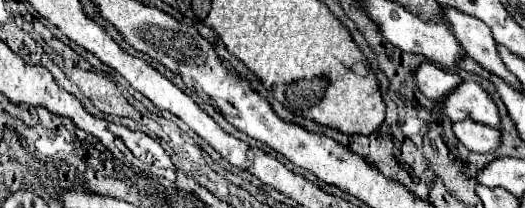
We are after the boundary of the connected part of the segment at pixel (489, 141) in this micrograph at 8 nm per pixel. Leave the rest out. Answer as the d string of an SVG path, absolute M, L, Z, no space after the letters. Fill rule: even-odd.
M458 121L454 123L454 133L474 153L492 153L502 145L502 133L490 129L488 125L478 125L476 121Z

